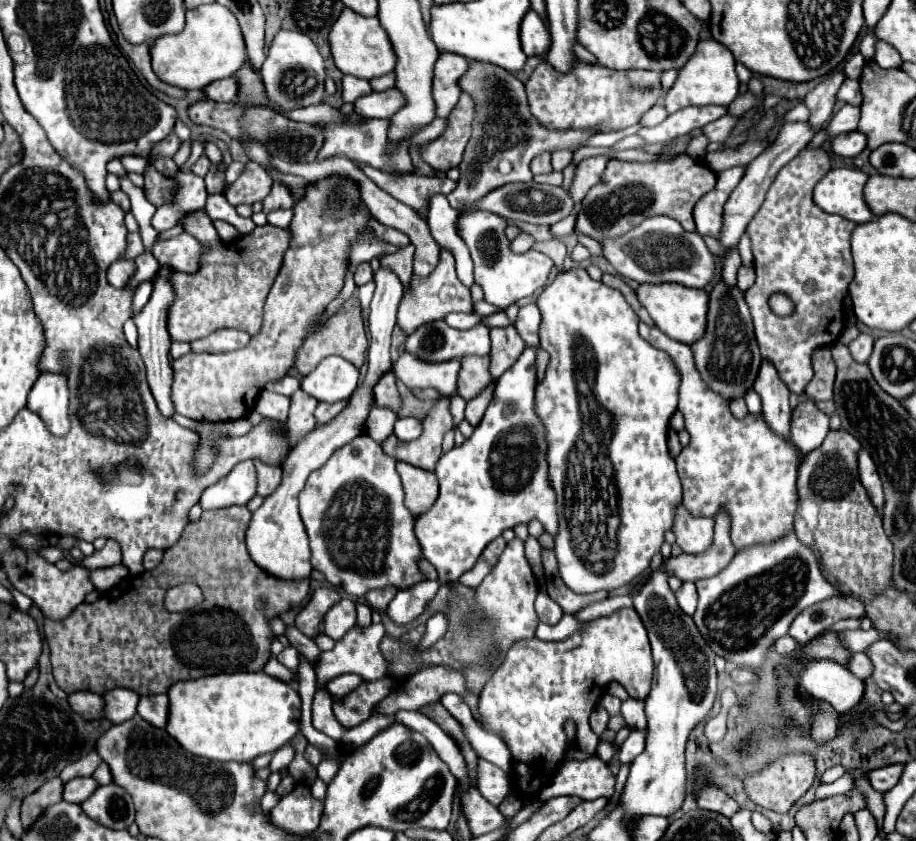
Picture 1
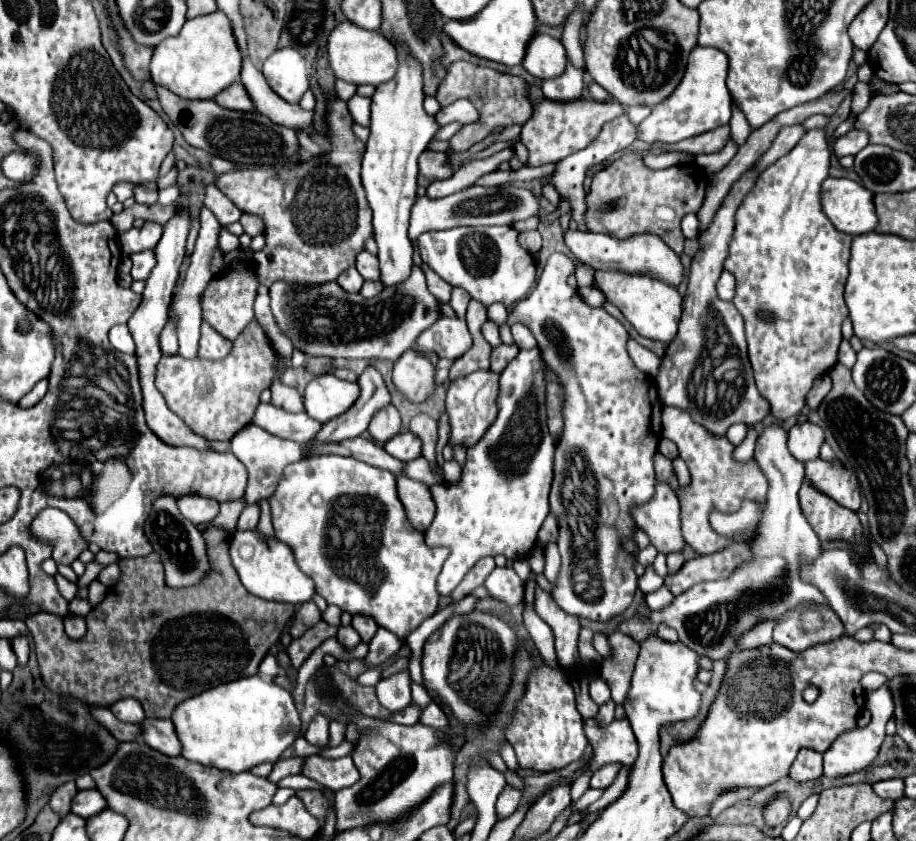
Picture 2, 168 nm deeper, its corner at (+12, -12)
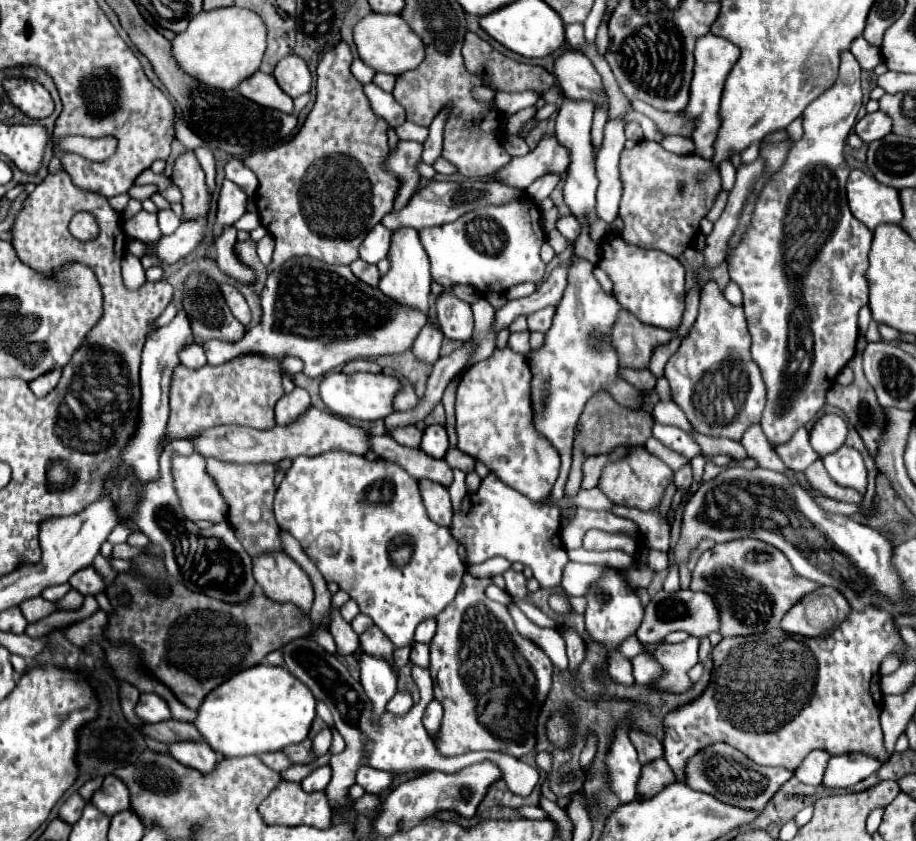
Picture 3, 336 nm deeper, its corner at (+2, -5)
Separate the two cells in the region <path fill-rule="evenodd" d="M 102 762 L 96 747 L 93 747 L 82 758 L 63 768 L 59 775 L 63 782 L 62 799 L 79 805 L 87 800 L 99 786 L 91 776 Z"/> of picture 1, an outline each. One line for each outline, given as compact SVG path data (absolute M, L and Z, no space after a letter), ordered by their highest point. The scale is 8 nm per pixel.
M93 747L92 750L88 751L82 758L71 762L71 764L68 764L68 767L63 768L59 777L63 783L72 781L77 777L91 777L92 773L95 772L96 768L98 768L102 762L96 747Z
M77 777L72 781L63 783L62 799L65 802L82 804L94 793L99 784L92 777Z

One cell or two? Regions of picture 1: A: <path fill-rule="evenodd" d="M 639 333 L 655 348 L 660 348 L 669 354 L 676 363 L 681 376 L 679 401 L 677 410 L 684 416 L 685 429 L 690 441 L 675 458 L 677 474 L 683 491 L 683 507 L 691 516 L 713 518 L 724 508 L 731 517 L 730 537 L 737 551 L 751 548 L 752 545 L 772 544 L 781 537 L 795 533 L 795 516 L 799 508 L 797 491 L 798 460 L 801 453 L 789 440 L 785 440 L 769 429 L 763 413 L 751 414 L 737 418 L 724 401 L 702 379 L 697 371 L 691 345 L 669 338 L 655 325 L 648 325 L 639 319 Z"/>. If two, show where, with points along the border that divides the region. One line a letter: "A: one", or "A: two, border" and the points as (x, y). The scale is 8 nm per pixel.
A: one

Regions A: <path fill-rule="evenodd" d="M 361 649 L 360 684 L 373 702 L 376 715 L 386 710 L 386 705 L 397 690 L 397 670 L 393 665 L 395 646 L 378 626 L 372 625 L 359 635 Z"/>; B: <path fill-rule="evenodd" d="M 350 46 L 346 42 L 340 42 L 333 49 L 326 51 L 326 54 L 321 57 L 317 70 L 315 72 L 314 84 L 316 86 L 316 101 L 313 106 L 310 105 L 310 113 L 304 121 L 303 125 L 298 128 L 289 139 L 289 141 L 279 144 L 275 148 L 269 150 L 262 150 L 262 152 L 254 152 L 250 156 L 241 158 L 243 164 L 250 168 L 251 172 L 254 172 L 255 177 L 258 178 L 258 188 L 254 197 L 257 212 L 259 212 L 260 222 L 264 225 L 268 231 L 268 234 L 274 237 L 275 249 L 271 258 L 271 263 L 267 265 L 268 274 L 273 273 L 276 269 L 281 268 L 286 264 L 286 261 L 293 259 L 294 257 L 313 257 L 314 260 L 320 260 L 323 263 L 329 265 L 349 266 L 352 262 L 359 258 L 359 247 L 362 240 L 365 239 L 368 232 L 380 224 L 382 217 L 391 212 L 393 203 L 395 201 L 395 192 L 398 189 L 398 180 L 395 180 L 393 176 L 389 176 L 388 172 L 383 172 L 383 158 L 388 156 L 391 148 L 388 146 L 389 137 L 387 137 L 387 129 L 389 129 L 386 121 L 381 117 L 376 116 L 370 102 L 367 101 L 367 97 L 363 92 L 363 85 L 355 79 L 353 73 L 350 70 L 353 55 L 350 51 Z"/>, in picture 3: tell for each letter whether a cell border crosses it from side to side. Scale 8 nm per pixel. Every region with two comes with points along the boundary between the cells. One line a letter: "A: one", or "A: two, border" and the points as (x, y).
A: two, border (361, 652), (365, 651), (384, 657), (392, 664)
B: one

